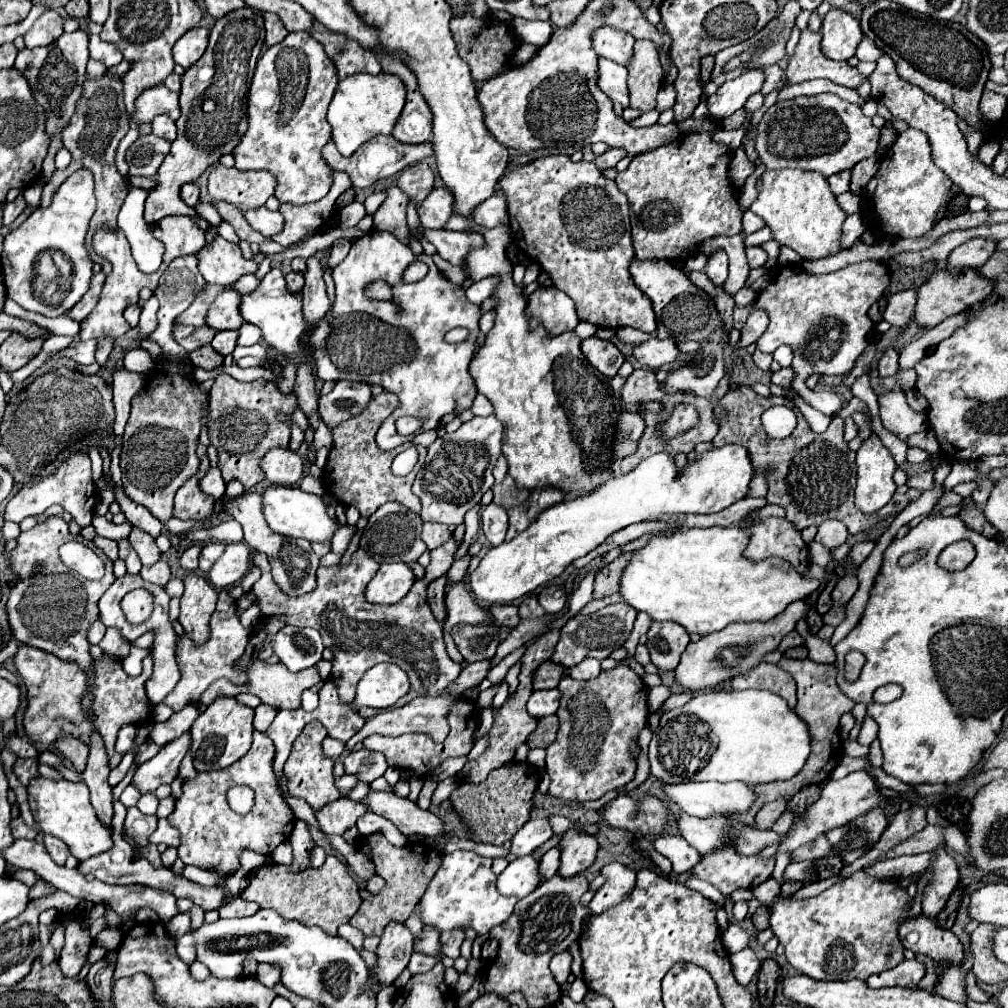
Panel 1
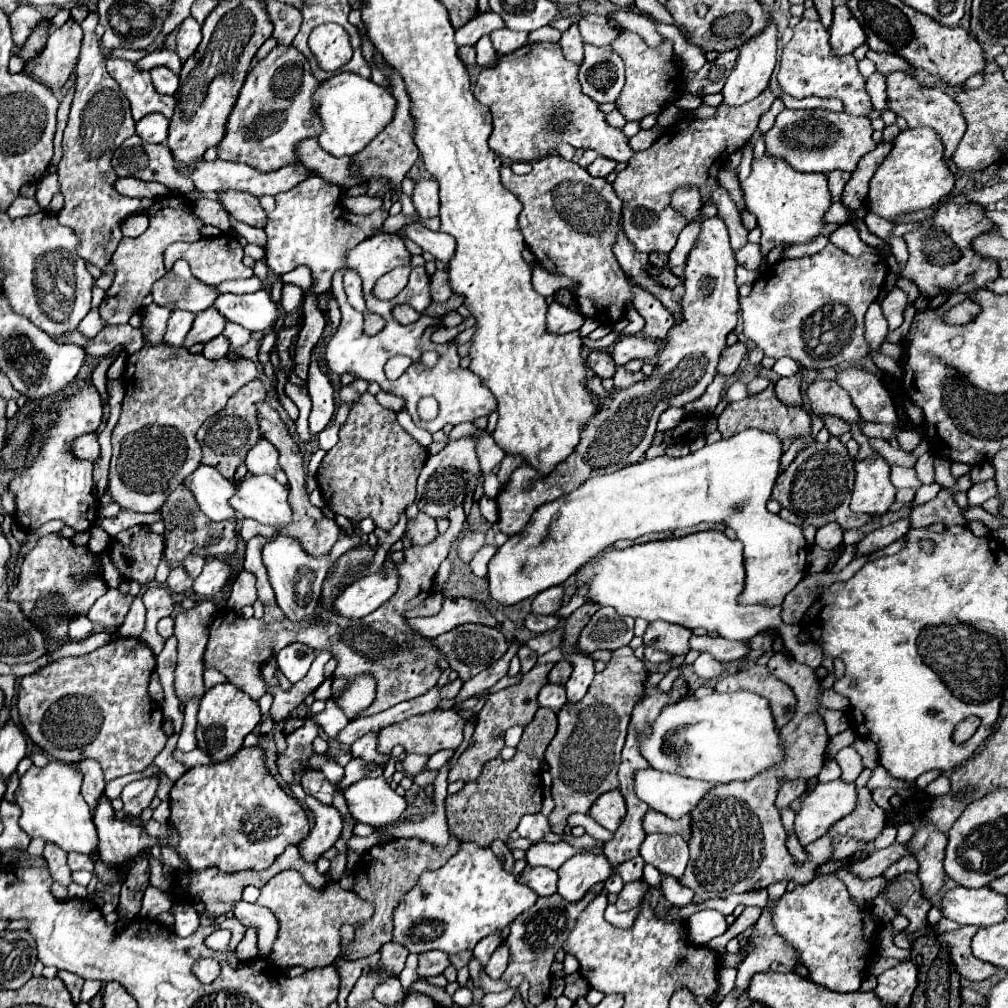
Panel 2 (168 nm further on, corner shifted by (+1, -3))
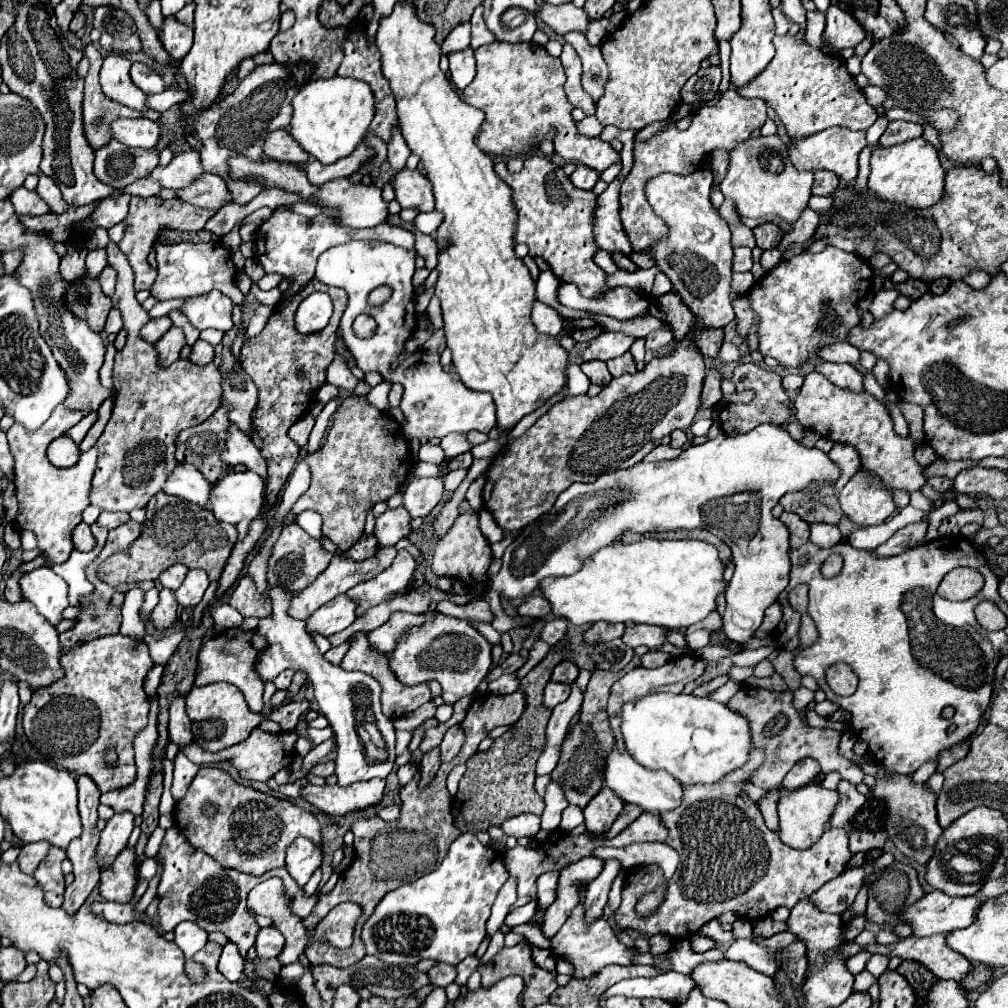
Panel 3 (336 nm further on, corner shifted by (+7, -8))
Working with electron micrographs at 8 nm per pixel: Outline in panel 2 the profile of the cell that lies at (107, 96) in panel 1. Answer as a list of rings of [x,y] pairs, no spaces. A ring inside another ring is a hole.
[[[90,12],[88,18],[80,24],[84,30],[82,52],[78,60],[78,80],[76,80],[76,94],[70,108],[68,126],[64,130],[64,156],[58,164],[60,186],[64,194],[64,208],[56,214],[58,222],[72,228],[78,234],[78,254],[92,262],[102,271],[110,262],[110,258],[122,240],[120,224],[126,216],[140,210],[138,198],[120,196],[114,190],[116,172],[110,164],[114,150],[134,134],[134,120],[130,114],[130,106],[126,96],[120,88],[104,88],[104,74],[106,74],[106,56],[98,44],[94,28],[98,24],[98,14]]]

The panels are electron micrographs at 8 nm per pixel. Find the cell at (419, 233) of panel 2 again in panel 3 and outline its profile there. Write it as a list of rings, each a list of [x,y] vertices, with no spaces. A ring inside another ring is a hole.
[[[280,205],[274,209],[274,213],[256,231],[254,243],[256,243],[256,259],[260,261],[264,271],[278,273],[284,279],[290,279],[288,291],[282,293],[284,299],[290,299],[296,293],[300,293],[300,289],[304,289],[304,285],[308,285],[314,279],[314,267],[316,267],[316,259],[320,253],[324,253],[326,249],[330,249],[334,245],[342,245],[342,243],[348,243],[354,239],[386,241],[386,243],[398,245],[402,249],[414,249],[414,243],[416,243],[416,235],[404,227],[380,223],[370,229],[352,229],[352,227],[340,225],[336,219],[332,221],[326,215],[316,215],[312,219],[308,219],[304,215],[294,213],[288,205]]]

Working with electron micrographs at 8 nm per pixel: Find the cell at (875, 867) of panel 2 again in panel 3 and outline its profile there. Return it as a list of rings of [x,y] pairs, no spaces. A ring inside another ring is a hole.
[[[848,867],[836,879],[824,883],[812,895],[812,901],[816,901],[816,905],[820,905],[820,909],[828,913],[842,913],[854,903],[866,877],[868,873],[864,871],[864,867],[856,867],[856,869]]]

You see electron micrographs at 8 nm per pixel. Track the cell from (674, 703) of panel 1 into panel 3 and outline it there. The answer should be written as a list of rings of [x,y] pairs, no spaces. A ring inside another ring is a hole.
[[[728,681],[726,685],[722,685],[720,689],[716,689],[716,691],[712,691],[708,697],[710,699],[714,699],[714,701],[720,701],[720,703],[728,703],[728,699],[736,693],[736,689],[738,689],[738,683],[736,681]]]

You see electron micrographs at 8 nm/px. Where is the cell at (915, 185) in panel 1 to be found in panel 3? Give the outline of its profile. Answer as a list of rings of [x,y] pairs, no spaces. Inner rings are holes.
[[[916,137],[892,147],[874,147],[870,159],[870,193],[892,205],[906,205],[912,209],[928,209],[936,205],[944,193],[944,175],[938,151],[924,137]]]

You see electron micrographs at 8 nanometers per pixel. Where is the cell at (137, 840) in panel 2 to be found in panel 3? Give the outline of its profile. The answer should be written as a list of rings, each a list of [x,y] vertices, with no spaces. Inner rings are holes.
[[[124,847],[112,865],[100,869],[100,895],[106,901],[128,903],[136,889],[134,849]]]

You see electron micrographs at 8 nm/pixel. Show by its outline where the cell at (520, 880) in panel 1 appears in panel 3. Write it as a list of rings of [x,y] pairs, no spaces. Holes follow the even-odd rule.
[[[548,871],[544,875],[538,877],[536,881],[536,887],[538,887],[538,907],[540,909],[546,909],[550,907],[550,903],[556,899],[556,883],[558,883],[558,871]]]

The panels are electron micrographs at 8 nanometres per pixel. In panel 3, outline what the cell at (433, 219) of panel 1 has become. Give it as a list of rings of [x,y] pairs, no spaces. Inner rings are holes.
[[[402,169],[394,179],[394,191],[402,209],[418,209],[420,213],[434,211],[432,185],[420,171]]]

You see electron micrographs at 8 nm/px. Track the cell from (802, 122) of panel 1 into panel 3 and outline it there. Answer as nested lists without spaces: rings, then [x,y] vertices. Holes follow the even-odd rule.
[[[830,127],[830,129],[818,131],[810,137],[802,137],[798,141],[790,139],[790,145],[788,145],[790,161],[798,171],[826,169],[826,171],[836,173],[840,181],[850,183],[858,175],[858,153],[866,145],[864,137],[866,137],[866,131],[852,131],[848,127]]]

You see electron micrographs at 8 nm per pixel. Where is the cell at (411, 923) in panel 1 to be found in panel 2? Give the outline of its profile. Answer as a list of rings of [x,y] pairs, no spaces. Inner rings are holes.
[[[410,953],[405,963],[403,971],[398,976],[403,992],[407,993],[412,988],[412,984],[417,981],[420,976],[417,973],[418,954]]]

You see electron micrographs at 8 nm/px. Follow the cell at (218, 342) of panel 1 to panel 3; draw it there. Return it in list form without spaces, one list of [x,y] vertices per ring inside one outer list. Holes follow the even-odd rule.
[[[198,339],[192,347],[192,353],[190,353],[190,361],[196,363],[196,365],[208,365],[214,361],[214,347],[202,339]]]

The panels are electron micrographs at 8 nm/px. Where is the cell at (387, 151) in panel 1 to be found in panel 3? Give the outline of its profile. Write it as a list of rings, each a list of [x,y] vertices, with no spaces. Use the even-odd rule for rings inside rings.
[[[274,131],[270,133],[270,137],[266,139],[266,155],[270,159],[282,161],[282,163],[306,163],[310,157],[308,153],[304,153],[304,149],[300,149],[298,141],[288,133],[288,131]]]

